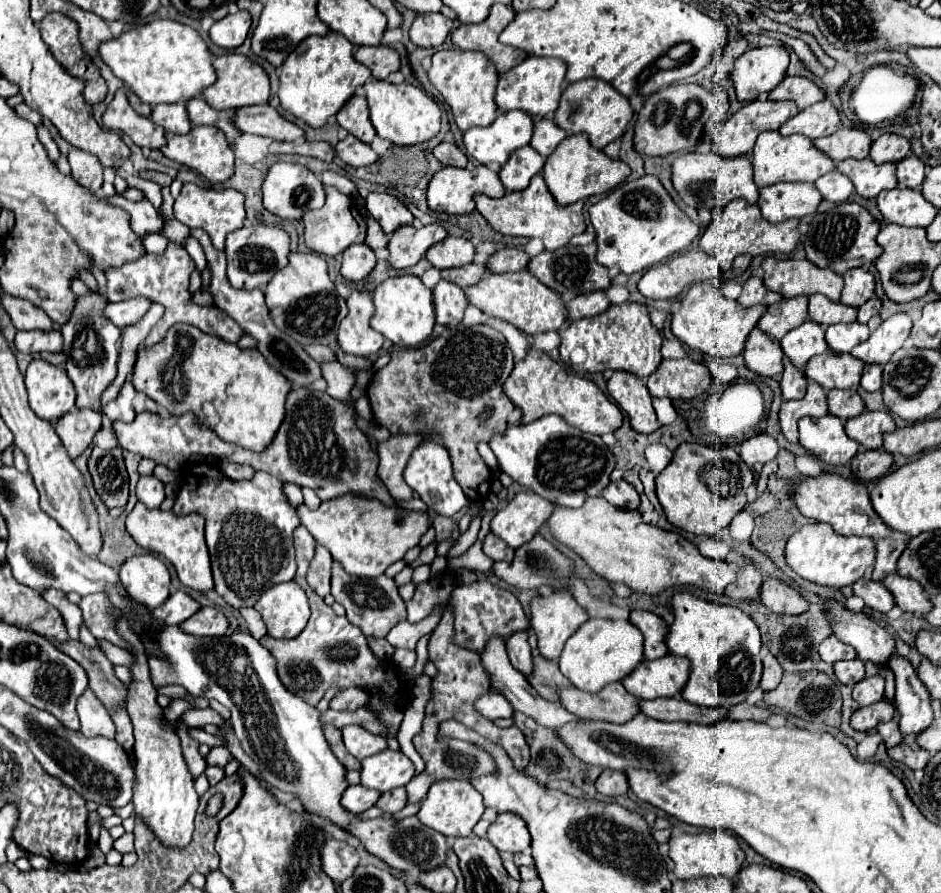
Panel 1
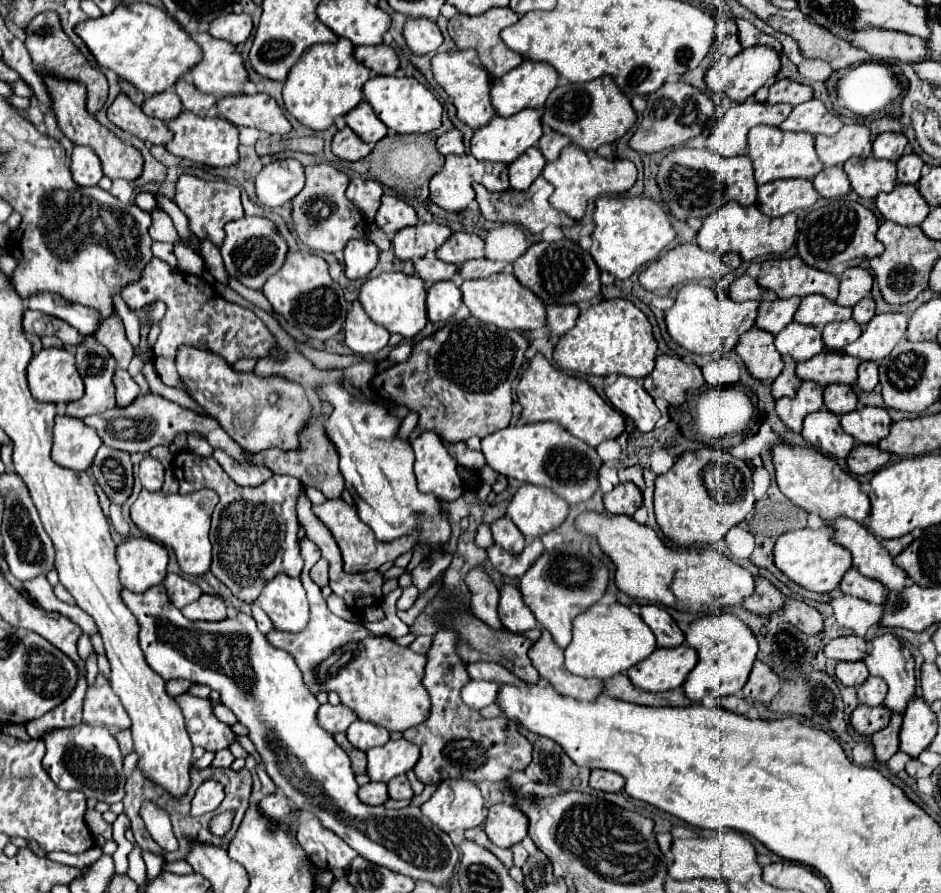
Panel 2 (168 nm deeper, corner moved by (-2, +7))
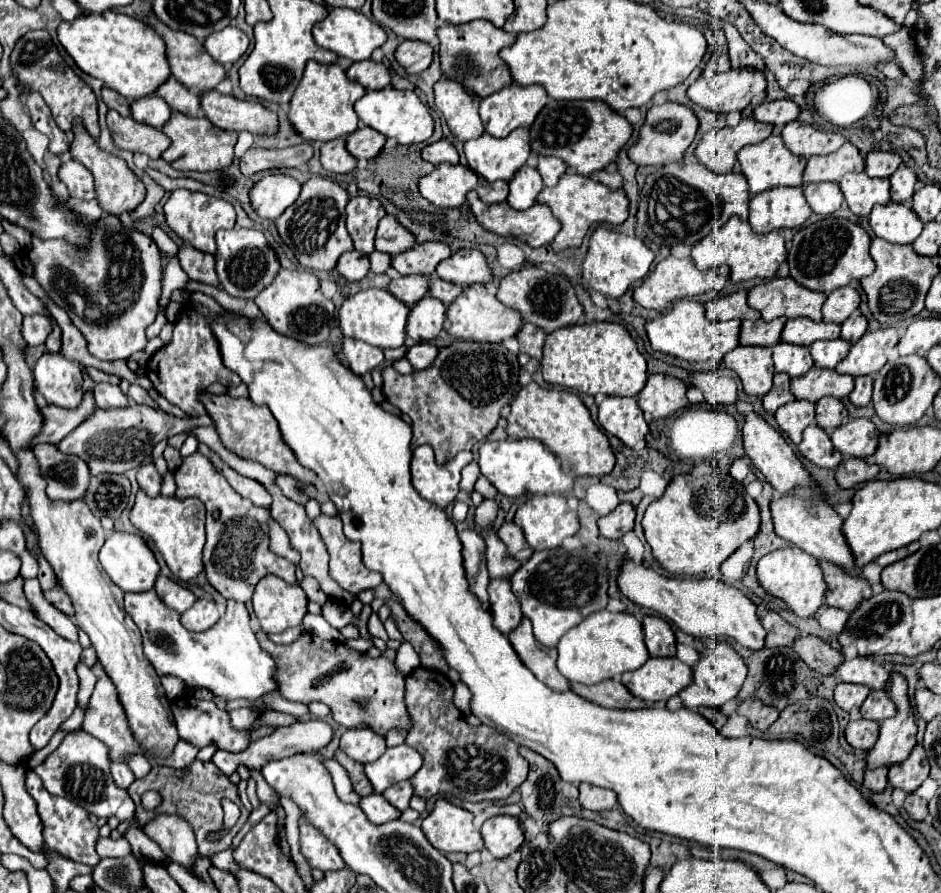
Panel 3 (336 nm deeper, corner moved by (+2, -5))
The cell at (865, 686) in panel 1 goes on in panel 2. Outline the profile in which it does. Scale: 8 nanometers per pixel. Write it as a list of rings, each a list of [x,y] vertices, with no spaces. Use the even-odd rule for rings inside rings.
[[[869,676],[857,688],[857,696],[859,696],[861,704],[867,704],[867,706],[879,706],[879,704],[883,704],[885,694],[887,694],[887,684],[881,678],[873,678],[873,676]]]

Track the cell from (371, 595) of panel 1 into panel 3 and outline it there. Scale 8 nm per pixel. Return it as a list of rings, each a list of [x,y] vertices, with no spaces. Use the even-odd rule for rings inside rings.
[[[275,494],[275,496],[273,496],[273,506],[271,506],[271,516],[273,516],[273,520],[279,522],[281,528],[289,534],[291,546],[301,554],[299,568],[303,570],[303,574],[305,574],[305,576],[313,576],[313,578],[321,584],[321,588],[323,588],[331,598],[343,600],[343,602],[351,602],[351,596],[349,596],[345,590],[341,590],[341,588],[331,580],[331,576],[329,576],[329,570],[327,570],[329,554],[327,554],[327,550],[325,550],[325,544],[323,544],[323,540],[321,540],[317,528],[315,528],[313,522],[307,518],[305,508],[303,508],[301,504],[297,504],[297,502],[287,500],[283,494]],[[311,526],[313,526],[313,528],[311,528]]]

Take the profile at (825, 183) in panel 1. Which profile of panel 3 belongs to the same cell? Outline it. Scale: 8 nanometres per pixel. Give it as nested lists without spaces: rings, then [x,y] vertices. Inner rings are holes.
[[[817,182],[817,184],[807,184],[805,188],[805,198],[815,214],[833,214],[841,208],[843,196],[839,190],[837,182]]]

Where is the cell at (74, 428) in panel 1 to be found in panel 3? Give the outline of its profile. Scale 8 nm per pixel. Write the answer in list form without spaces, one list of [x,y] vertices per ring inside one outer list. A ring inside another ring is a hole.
[[[37,444],[33,454],[39,462],[39,472],[47,482],[47,496],[51,500],[73,502],[83,498],[89,486],[89,468],[85,460],[57,452],[53,444]]]

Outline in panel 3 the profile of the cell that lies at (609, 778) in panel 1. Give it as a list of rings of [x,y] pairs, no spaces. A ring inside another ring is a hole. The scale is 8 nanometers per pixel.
[[[579,784],[579,802],[587,810],[613,810],[617,808],[617,794],[593,784]]]

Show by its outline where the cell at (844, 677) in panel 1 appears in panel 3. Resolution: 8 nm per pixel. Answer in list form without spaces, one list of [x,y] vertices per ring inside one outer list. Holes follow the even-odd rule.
[[[837,684],[835,688],[835,704],[843,710],[851,710],[851,708],[859,708],[865,700],[865,686],[857,686],[857,684]]]

